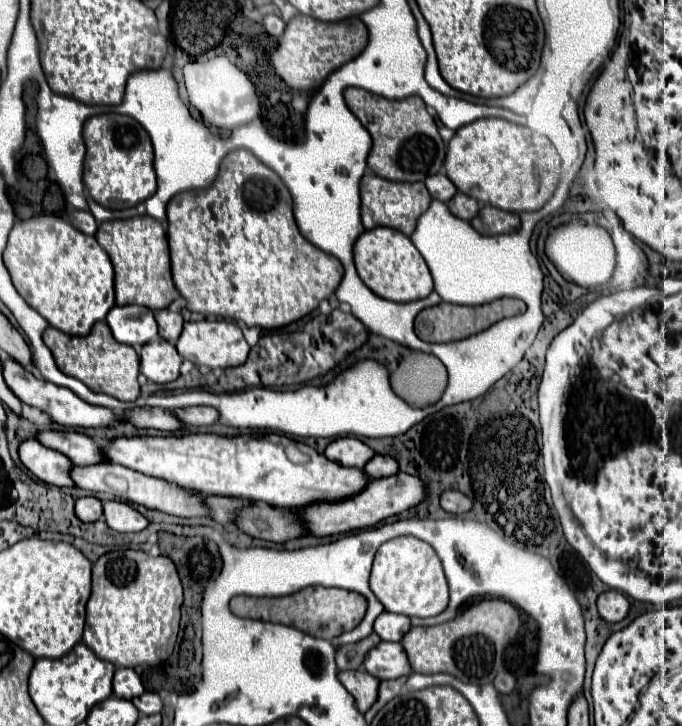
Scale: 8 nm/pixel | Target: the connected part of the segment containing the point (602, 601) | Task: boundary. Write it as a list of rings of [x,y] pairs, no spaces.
[[[607,591],[601,593],[597,599],[597,607],[599,607],[599,615],[607,621],[607,623],[619,623],[627,617],[629,613],[629,601],[623,593],[619,591]]]

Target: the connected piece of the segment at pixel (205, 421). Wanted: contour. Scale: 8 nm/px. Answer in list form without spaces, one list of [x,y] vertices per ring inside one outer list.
[[[187,407],[187,409],[175,409],[175,415],[177,415],[183,423],[195,425],[195,427],[199,427],[199,425],[209,427],[209,425],[213,425],[213,423],[219,419],[219,415],[217,415],[217,411],[215,411],[213,407]]]

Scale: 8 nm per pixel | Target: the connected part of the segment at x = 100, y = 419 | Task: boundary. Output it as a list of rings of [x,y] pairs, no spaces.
[[[13,359],[3,365],[3,377],[5,377],[5,383],[9,385],[9,389],[23,403],[41,409],[43,413],[47,413],[51,417],[53,423],[59,423],[63,427],[111,427],[115,423],[121,423],[121,417],[117,413],[113,413],[111,409],[89,405],[83,399],[79,399],[73,391],[69,391],[67,387],[57,387],[53,383],[39,381],[31,371],[27,371],[25,367],[17,365],[17,361],[13,361]]]

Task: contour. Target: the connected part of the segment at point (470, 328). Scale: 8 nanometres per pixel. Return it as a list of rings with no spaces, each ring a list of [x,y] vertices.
[[[497,299],[493,303],[487,305],[479,305],[479,307],[465,307],[465,305],[451,305],[451,303],[439,303],[435,307],[423,309],[417,319],[415,319],[415,333],[419,339],[427,341],[427,343],[449,343],[449,341],[459,341],[459,339],[467,339],[471,335],[477,335],[481,331],[485,331],[487,327],[491,327],[493,323],[505,319],[505,317],[513,317],[525,311],[525,303],[519,299]]]

